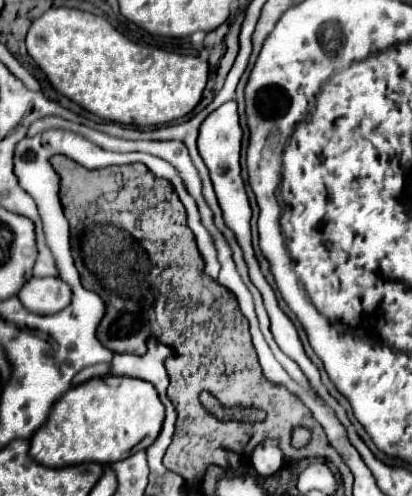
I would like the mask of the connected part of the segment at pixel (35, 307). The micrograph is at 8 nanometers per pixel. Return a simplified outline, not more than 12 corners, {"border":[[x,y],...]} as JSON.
{"border":[[30,277],[18,299],[28,311],[50,315],[70,303],[58,277]]}

